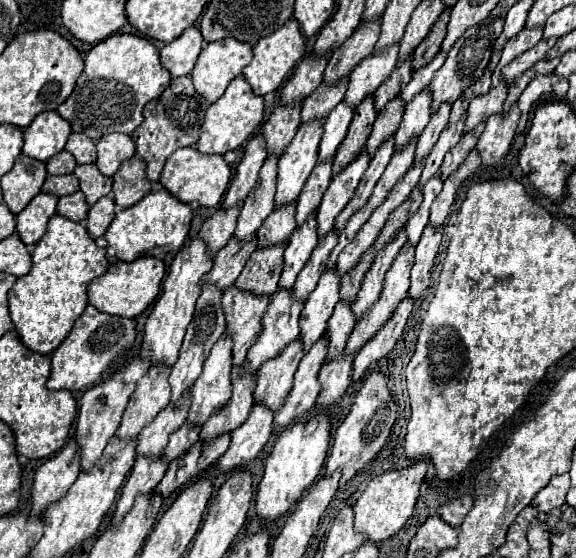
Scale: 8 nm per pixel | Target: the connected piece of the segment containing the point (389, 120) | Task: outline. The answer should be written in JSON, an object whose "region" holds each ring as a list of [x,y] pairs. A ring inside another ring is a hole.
{"region":[[[400,96],[394,98],[392,102],[388,102],[386,108],[378,114],[378,118],[374,122],[374,128],[372,128],[372,134],[366,142],[366,148],[368,148],[366,152],[368,152],[370,158],[374,158],[380,144],[384,144],[390,136],[394,136],[396,128],[400,126],[402,114],[404,114],[404,104],[400,104]]]}

